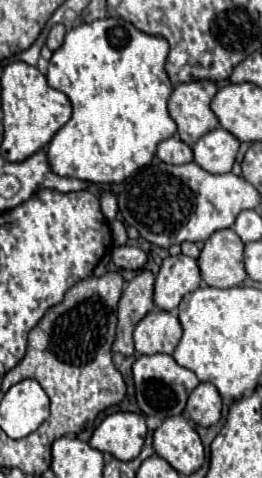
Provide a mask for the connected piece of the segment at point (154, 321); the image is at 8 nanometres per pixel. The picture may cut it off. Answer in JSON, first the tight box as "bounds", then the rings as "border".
{"bounds":[134,309,182,355],"border":[[[152,309],[134,329],[134,345],[142,355],[172,353],[182,337],[182,325],[170,311]]]}

